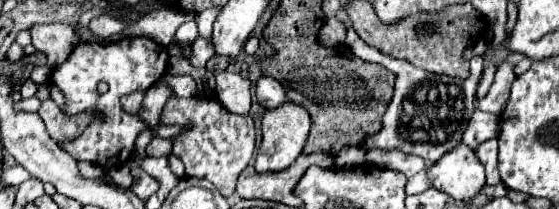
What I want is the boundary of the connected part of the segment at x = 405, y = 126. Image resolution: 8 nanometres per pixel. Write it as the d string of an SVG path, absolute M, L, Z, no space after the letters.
M351 26L347 28L345 44L361 60L377 62L397 74L395 94L383 116L383 128L363 142L363 150L371 150L371 148L401 150L405 154L423 158L427 164L433 164L443 154L447 154L447 150L453 150L455 146L461 144L461 136L467 128L467 122L471 120L471 114L475 112L475 102L477 102L475 94L477 94L479 78L483 72L483 54L473 56L471 76L467 80L459 80L459 78L451 78L451 76L433 74L429 70L411 66L409 62L395 60L387 54L381 54L379 50L367 46Z

